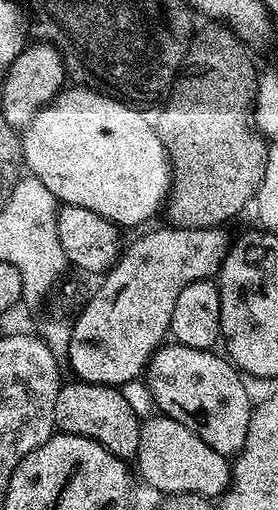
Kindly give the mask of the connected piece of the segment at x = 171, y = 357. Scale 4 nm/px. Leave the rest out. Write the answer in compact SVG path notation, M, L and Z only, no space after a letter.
M164 343L147 362L145 380L162 416L177 419L177 423L189 427L213 451L235 455L247 438L253 400L247 394L244 374L226 356L218 357L215 353L211 349Z

